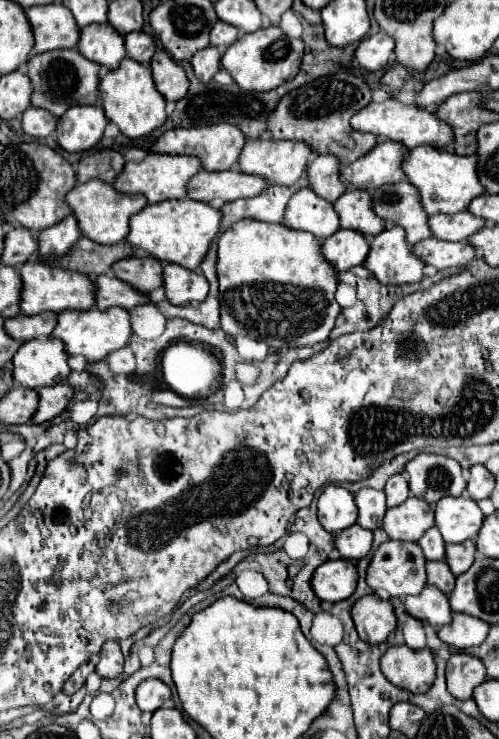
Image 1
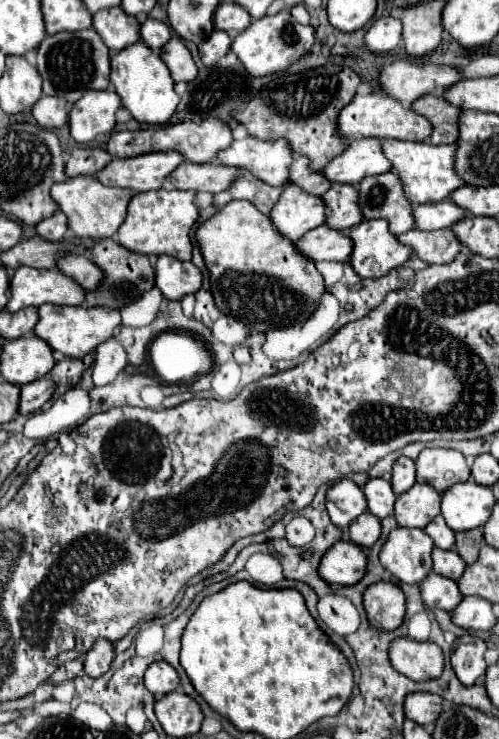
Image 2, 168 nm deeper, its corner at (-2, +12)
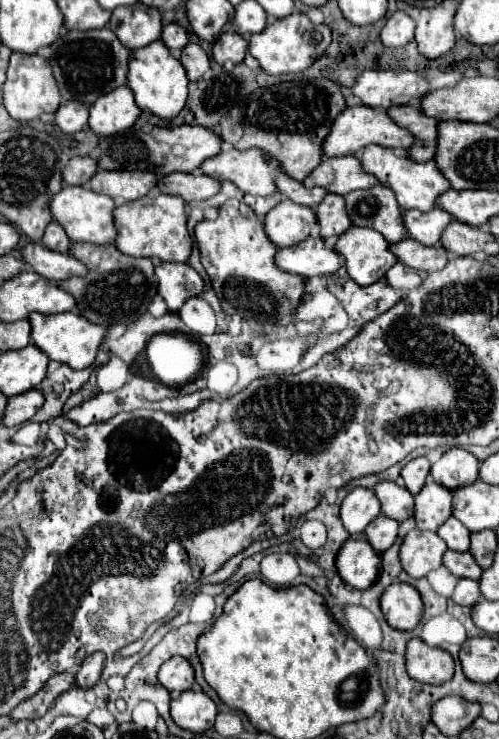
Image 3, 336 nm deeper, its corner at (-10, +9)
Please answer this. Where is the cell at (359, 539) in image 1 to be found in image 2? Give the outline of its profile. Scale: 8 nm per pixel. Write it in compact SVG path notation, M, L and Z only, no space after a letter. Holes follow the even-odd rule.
M364 512L348 526L350 540L364 546L364 548L370 548L380 538L380 532L382 532L380 520L370 512Z

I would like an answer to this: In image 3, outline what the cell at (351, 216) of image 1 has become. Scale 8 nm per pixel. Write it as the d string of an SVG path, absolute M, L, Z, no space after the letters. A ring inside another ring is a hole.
M326 195L324 201L318 205L318 221L320 221L320 235L324 239L332 235L346 233L352 223L350 217L346 217L346 201L342 195Z

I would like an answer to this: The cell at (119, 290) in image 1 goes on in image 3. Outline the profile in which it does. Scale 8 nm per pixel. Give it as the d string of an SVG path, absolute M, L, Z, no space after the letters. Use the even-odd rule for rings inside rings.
M28 243L22 249L22 257L32 271L46 277L48 281L62 281L62 279L86 275L84 263L78 263L78 259L74 259L70 253L50 251L44 245Z

